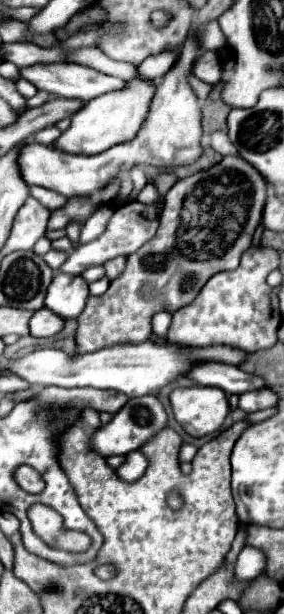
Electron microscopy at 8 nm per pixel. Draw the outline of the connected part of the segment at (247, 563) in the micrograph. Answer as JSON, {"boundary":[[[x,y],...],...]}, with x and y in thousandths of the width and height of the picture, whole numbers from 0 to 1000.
{"boundary":[[[863,889],[835,909],[827,941],[842,946],[894,943],[930,930],[933,902],[898,889]]]}

